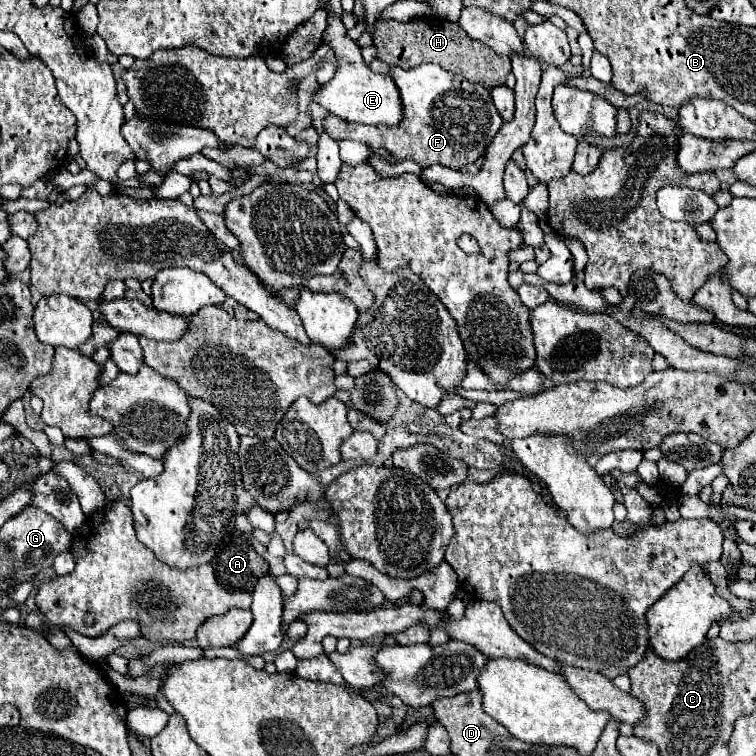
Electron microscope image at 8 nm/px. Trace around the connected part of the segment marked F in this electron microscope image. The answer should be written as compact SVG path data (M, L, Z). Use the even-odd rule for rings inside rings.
M423 63L413 69L393 67L391 77L399 87L401 101L403 101L403 121L399 127L367 127L357 123L347 123L337 117L325 117L323 127L329 135L339 139L353 139L365 145L383 147L393 153L395 161L411 159L421 167L429 165L445 165L451 169L461 169L465 165L475 163L497 135L499 127L503 125L501 115L497 113L491 91L483 85L469 83L463 75L445 71L439 65Z

